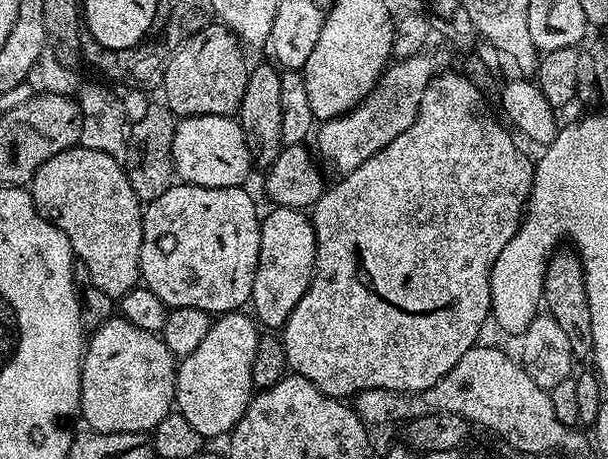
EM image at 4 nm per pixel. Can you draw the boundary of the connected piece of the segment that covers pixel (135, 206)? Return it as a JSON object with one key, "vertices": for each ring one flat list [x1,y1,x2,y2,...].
{"vertices":[[75,146,56,154,56,158,48,158,48,162,44,162,31,178,28,191,38,213,68,238,75,257,84,262,89,283,95,291,119,300,128,290,139,285,144,204,132,190,132,182,128,182,125,167,119,161,100,150]]}

